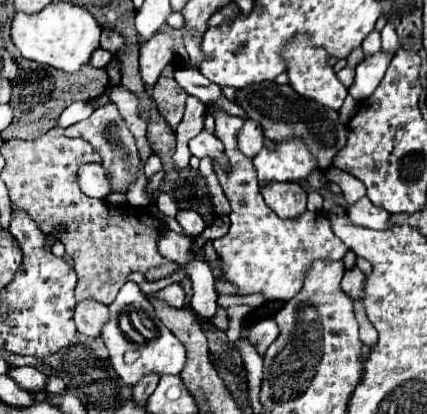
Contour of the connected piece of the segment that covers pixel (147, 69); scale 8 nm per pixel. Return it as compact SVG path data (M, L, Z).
M156 34L140 46L139 70L148 90L154 88L162 68L172 60L172 42L174 40L168 34Z

